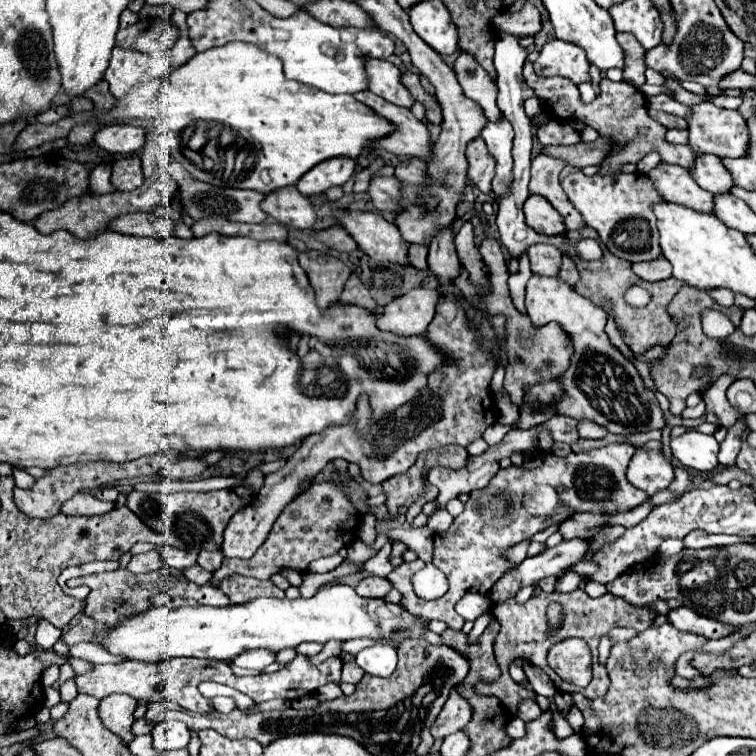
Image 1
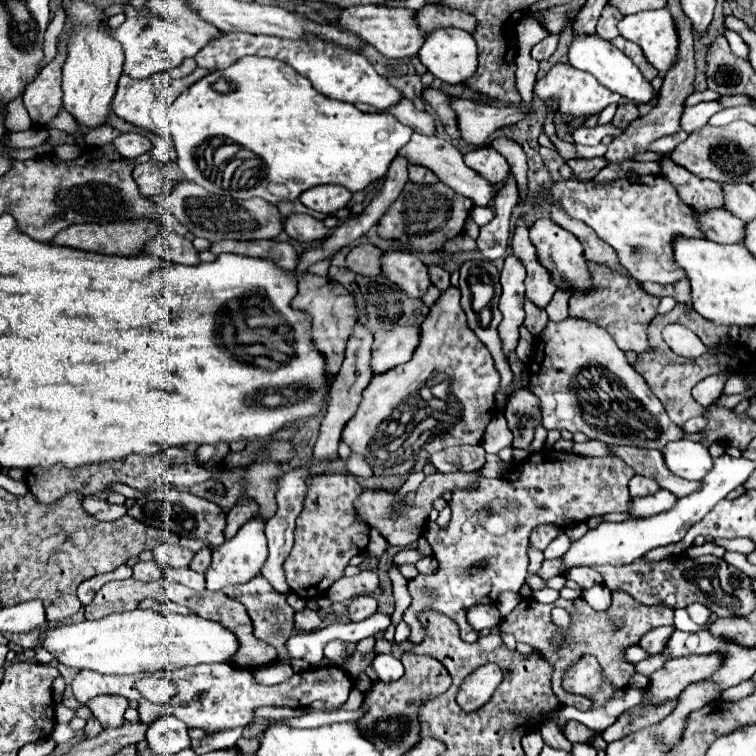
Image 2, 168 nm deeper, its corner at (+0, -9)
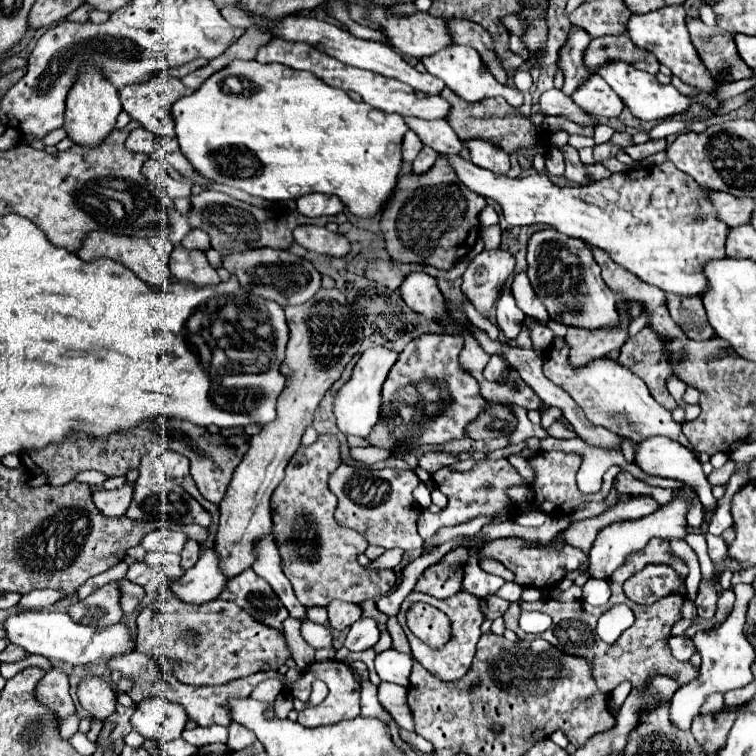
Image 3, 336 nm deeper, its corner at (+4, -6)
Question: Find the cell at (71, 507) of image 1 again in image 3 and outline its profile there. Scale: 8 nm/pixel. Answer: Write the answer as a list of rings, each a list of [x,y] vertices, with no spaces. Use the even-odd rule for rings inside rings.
[[[124,483],[122,487],[114,489],[114,491],[96,491],[94,493],[94,503],[96,507],[108,515],[108,517],[120,517],[126,513],[130,501],[134,495],[134,483]]]

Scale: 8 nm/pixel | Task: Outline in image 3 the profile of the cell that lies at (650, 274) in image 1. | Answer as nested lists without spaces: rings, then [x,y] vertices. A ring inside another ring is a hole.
[[[668,295],[668,309],[672,319],[692,337],[694,341],[706,341],[714,337],[712,325],[708,323],[704,303],[700,297],[680,297],[680,295]]]

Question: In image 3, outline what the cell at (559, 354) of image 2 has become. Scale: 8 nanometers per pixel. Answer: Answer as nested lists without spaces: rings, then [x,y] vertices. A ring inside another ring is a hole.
[[[554,339],[552,349],[546,353],[544,359],[544,375],[556,385],[560,385],[564,391],[568,391],[568,395],[582,407],[586,419],[592,425],[606,427],[608,431],[620,437],[632,437],[636,443],[654,435],[664,435],[682,443],[692,451],[692,445],[688,443],[688,439],[684,439],[680,423],[674,423],[670,411],[664,409],[650,395],[648,387],[640,377],[636,377],[630,369],[618,365],[616,361],[596,359],[586,367],[572,369],[568,365],[568,343],[562,339]]]

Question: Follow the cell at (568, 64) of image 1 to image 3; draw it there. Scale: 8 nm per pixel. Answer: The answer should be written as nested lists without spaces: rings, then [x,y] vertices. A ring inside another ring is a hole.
[[[600,75],[588,77],[588,81],[582,83],[572,99],[594,117],[618,117],[624,109],[622,99],[612,91],[612,87],[608,87],[608,83]]]

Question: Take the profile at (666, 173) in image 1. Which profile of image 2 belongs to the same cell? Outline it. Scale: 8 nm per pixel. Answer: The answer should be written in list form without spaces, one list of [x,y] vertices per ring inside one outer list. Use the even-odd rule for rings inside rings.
[[[692,208],[692,212],[696,218],[696,224],[700,226],[700,230],[704,232],[706,238],[720,242],[720,244],[736,244],[742,240],[744,222],[740,222],[728,210],[712,208],[712,210],[700,212],[700,210]]]

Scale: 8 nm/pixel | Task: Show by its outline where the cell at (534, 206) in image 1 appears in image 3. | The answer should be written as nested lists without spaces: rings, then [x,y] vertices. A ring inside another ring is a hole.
[[[554,229],[534,233],[528,243],[528,279],[550,313],[550,319],[582,329],[608,329],[620,325],[616,297],[602,281],[600,265],[582,239],[556,233]]]

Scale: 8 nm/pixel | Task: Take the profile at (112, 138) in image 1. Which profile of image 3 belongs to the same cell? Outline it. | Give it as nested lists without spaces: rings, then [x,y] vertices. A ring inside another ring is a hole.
[[[138,127],[130,133],[128,141],[126,141],[126,147],[134,153],[146,153],[150,155],[154,151],[154,141],[156,141],[156,135],[152,135],[150,131]]]

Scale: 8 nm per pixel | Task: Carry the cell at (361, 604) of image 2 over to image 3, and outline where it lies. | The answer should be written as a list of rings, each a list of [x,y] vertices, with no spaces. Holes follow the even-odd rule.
[[[332,601],[328,605],[328,623],[336,631],[350,627],[360,617],[362,617],[360,605],[352,605],[352,603],[344,603],[344,601]]]

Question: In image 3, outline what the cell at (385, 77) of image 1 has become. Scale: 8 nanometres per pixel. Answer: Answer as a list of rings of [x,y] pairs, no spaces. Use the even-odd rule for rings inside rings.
[[[406,117],[406,125],[420,135],[424,145],[432,147],[440,155],[446,155],[446,153],[458,155],[464,149],[464,143],[460,141],[460,137],[452,131],[452,127],[444,119],[424,121],[416,117]]]

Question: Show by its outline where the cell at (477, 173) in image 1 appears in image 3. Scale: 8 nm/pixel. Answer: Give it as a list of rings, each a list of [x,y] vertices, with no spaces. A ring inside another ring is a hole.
[[[470,139],[466,143],[468,151],[470,151],[470,159],[474,165],[488,169],[492,173],[508,173],[510,169],[510,155],[502,149],[498,149],[496,145],[490,145],[484,139]]]

